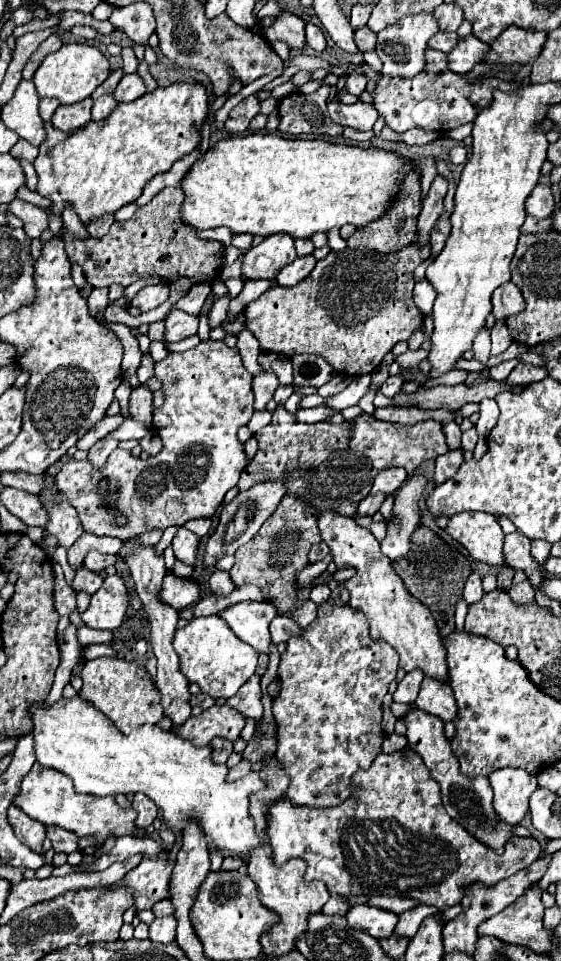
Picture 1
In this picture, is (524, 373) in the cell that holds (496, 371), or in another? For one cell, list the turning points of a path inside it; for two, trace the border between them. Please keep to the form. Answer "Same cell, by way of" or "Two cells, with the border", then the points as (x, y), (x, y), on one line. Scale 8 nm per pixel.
Two cells, with the border (506, 381), (507, 376), (509, 376), (509, 374), (515, 369), (515, 366), (518, 366), (521, 362)

